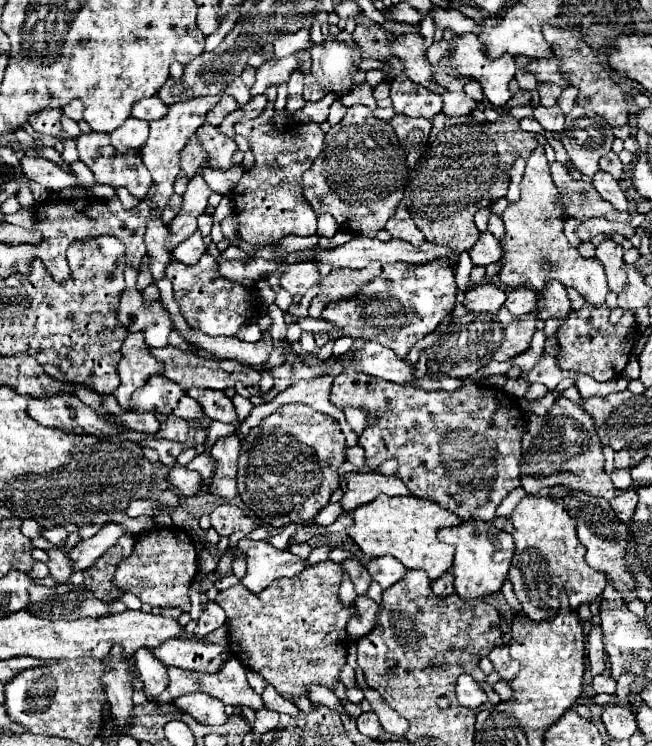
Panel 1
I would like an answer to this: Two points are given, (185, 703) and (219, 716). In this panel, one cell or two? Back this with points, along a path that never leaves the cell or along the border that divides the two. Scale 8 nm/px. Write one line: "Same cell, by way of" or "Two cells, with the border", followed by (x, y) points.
Same cell, by way of (218, 715)

